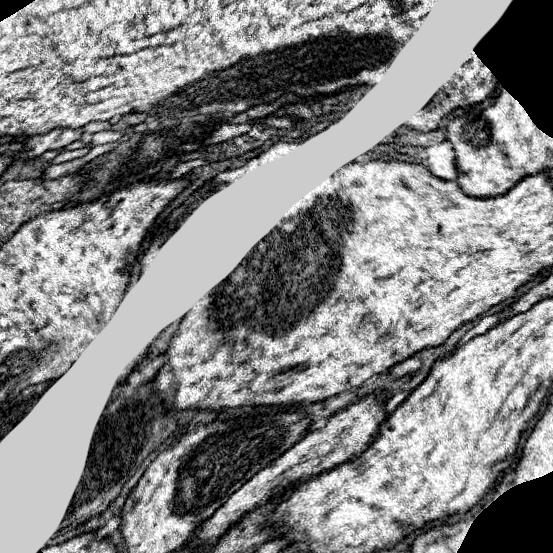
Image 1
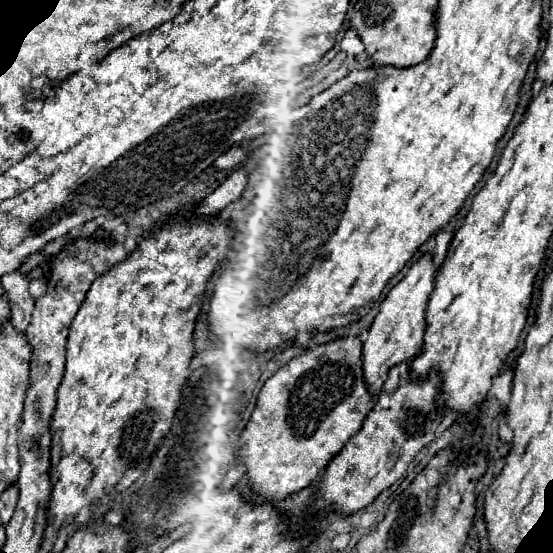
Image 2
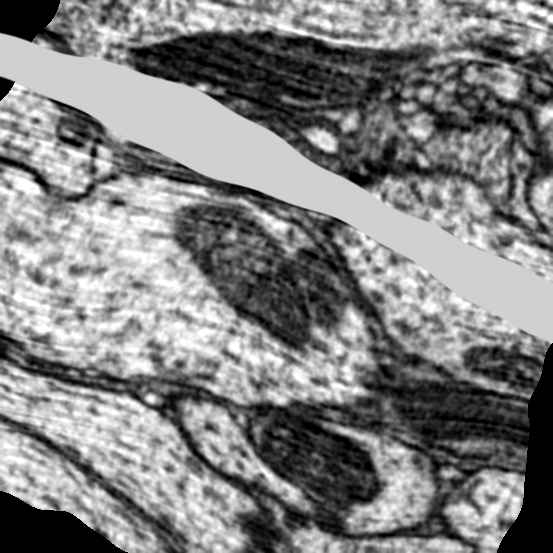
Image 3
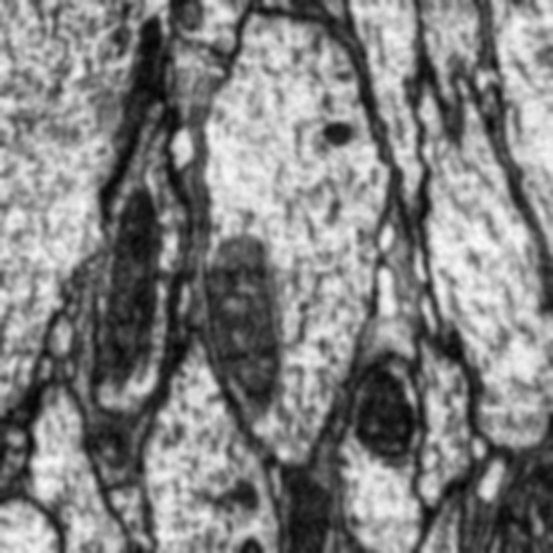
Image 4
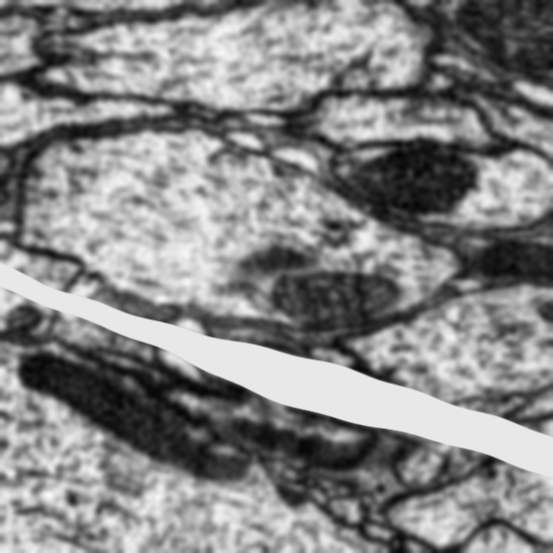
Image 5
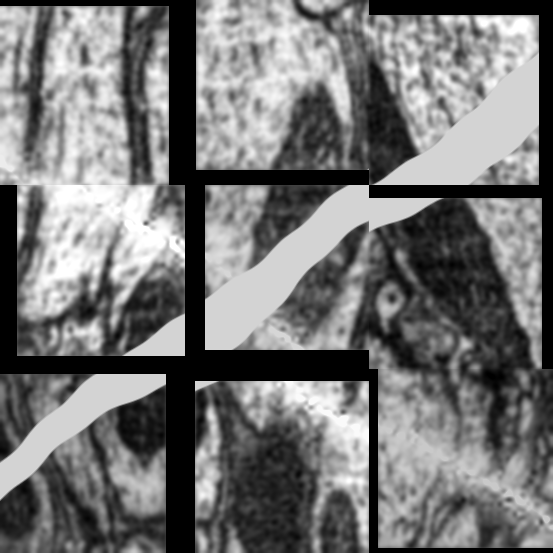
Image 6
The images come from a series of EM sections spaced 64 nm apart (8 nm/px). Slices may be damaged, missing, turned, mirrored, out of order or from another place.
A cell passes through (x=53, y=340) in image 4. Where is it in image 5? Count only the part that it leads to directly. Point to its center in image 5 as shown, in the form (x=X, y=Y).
(x=348, y=510)

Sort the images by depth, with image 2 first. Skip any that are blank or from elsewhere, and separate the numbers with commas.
2, 6, 3, 1, 5, 4

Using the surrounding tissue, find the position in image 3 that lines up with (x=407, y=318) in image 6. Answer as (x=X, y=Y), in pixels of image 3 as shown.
(x=349, y=138)

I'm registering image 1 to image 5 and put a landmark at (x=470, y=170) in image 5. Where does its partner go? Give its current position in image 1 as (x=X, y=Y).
(x=177, y=517)

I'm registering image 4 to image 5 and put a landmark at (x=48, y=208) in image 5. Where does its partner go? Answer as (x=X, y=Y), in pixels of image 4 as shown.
(x=289, y=25)

